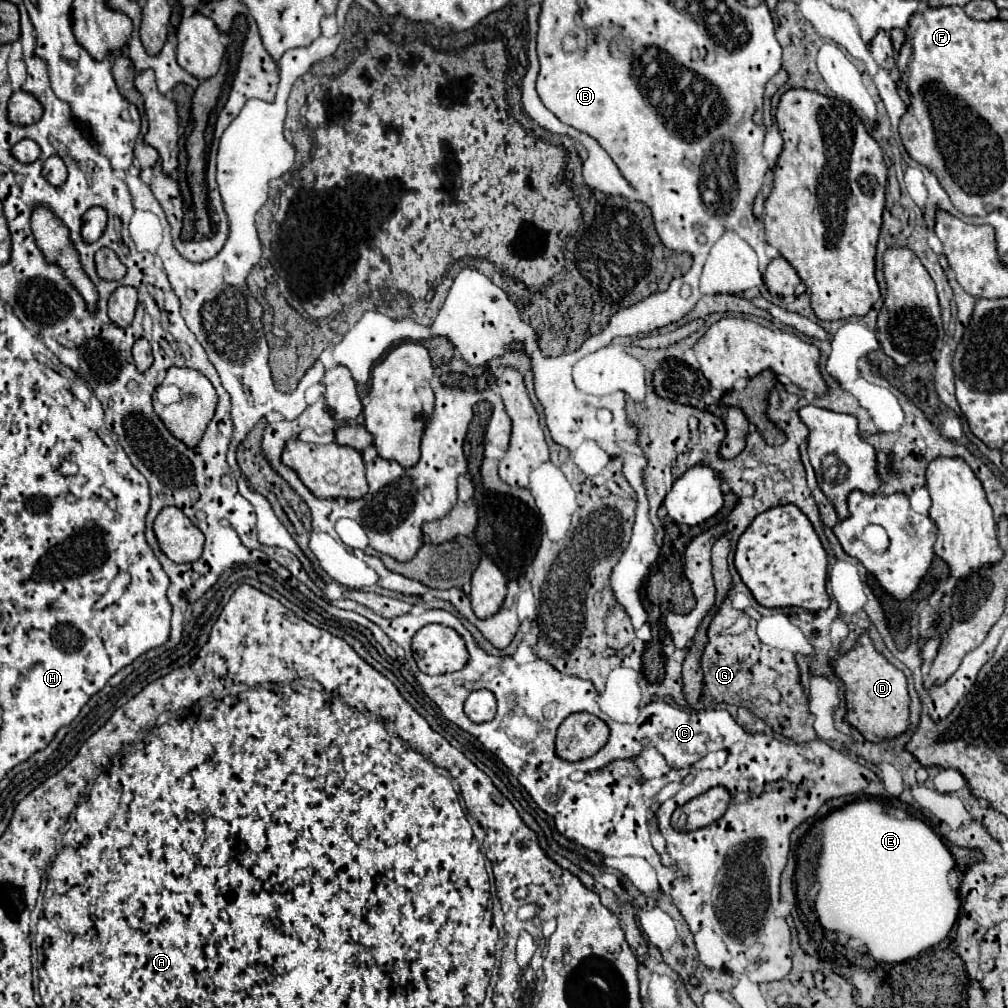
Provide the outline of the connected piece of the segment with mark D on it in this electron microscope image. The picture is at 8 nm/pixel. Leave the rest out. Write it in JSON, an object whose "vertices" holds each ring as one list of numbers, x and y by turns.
{"vertices":[[862,633,848,653,834,659,834,675,844,683,846,691,846,723,856,727,864,739,880,741,882,737,896,737,908,727,908,689,906,677,890,665,872,645,870,637]]}

